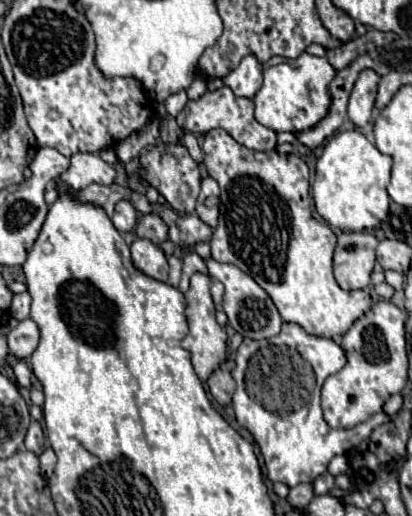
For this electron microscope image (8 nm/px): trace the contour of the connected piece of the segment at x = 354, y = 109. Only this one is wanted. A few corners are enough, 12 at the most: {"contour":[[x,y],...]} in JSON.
{"contour":[[359,73],[349,97],[349,119],[357,127],[373,117],[379,75]]}

